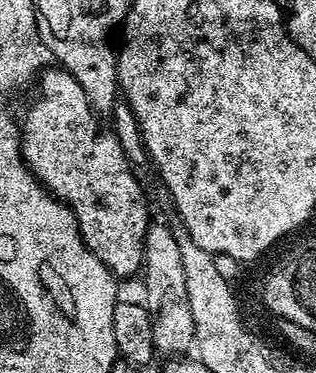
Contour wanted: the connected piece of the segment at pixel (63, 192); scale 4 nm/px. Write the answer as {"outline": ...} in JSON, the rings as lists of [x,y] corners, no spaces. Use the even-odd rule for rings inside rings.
{"outline":[[[60,67],[46,68],[40,77],[36,82],[37,98],[26,107],[25,118],[19,121],[21,156],[25,158],[29,172],[57,200],[69,206],[77,220],[83,243],[113,272],[114,277],[124,279],[132,273],[140,274],[144,259],[144,239],[151,224],[146,190],[145,193],[141,190],[120,139],[111,130],[101,129],[97,122],[100,121],[99,115],[91,107],[77,80]]]}

